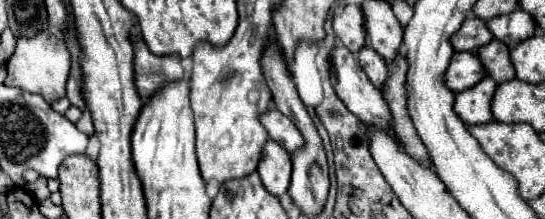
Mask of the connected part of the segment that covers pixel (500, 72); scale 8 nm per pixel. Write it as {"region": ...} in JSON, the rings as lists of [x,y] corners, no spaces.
{"region":[[[491,40],[483,48],[477,50],[477,56],[485,68],[485,74],[493,78],[497,84],[513,80],[515,78],[515,68],[509,60],[509,48],[507,44],[499,40]]]}

